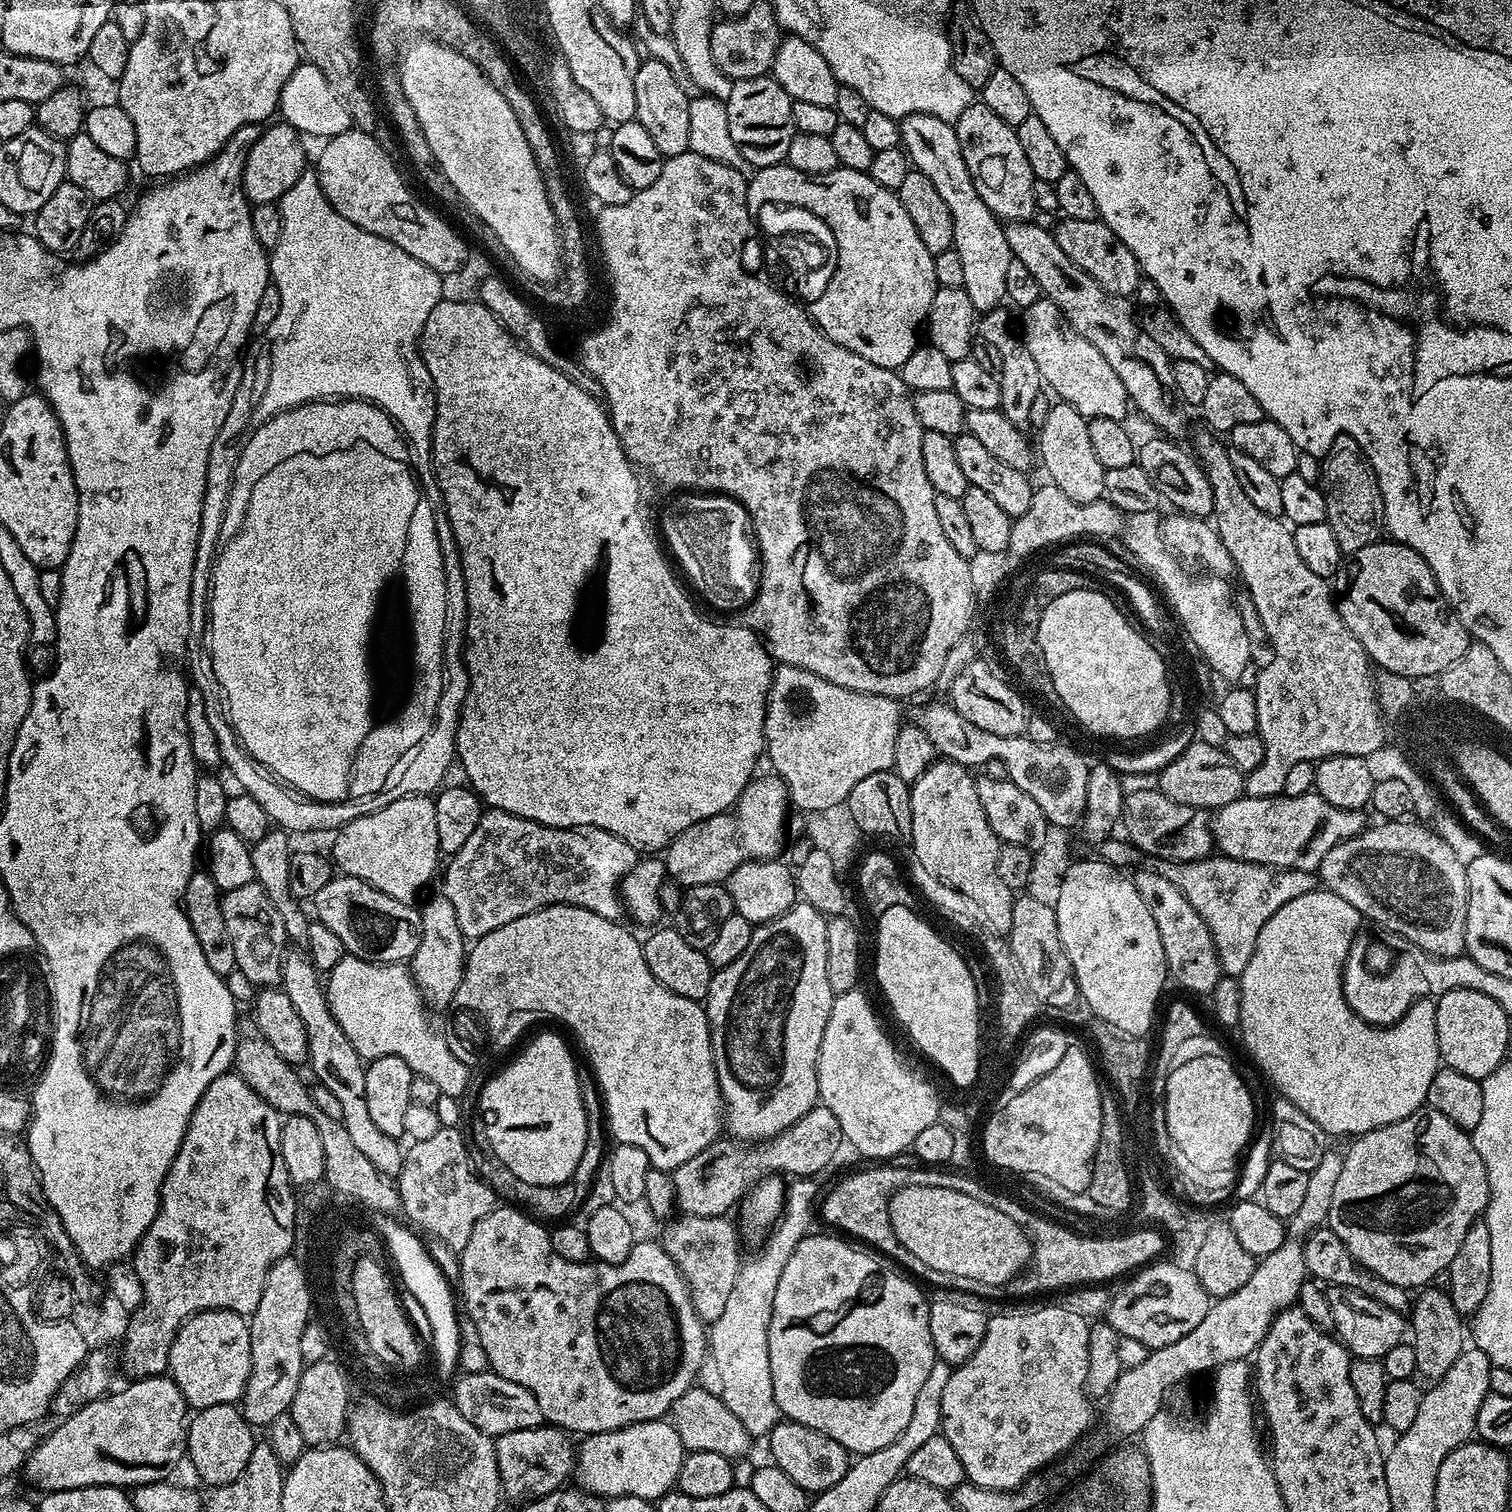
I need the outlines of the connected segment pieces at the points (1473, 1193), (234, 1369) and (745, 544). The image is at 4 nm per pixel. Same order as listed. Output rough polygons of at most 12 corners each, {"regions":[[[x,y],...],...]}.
{"regions":[[[1425,1107],[1353,1139],[1327,1227],[1409,1290],[1488,1207],[1471,1135]],[[197,1312],[168,1351],[189,1409],[236,1404],[252,1369],[249,1321]],[[682,492],[662,514],[669,553],[724,610],[756,596],[748,514]]]}

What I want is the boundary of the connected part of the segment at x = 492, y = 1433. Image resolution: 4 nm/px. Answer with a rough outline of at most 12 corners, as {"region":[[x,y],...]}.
{"region":[[497,1372],[455,1377],[456,1408],[490,1437],[545,1423],[538,1398]]}

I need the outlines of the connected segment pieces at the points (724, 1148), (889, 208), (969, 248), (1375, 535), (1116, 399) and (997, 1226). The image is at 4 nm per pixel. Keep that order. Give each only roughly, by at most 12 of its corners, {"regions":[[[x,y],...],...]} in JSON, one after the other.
{"regions":[[[811,1108],[751,1146],[715,1140],[671,1173],[685,1216],[728,1216],[758,1178],[819,1177],[844,1143]],[[757,168],[749,213],[833,231],[818,327],[899,370],[937,290],[899,195],[866,172]],[[899,121],[911,167],[954,218],[963,288],[980,314],[1006,300],[1004,224],[974,190],[955,127]],[[1339,432],[1322,460],[1341,553],[1376,543],[1384,499],[1362,446]],[[1042,298],[1024,345],[1051,395],[1088,420],[1123,421],[1126,386]],[[958,1190],[890,1198],[898,1242],[930,1270],[1004,1286],[1031,1240]]]}

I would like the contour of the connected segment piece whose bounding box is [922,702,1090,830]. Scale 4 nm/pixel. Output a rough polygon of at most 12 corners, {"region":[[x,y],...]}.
{"region":[[951,703],[922,727],[941,757],[997,760],[1049,824],[1086,810],[1089,761],[1060,742],[978,730]]}

